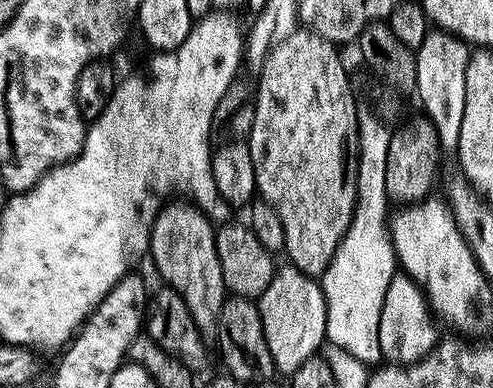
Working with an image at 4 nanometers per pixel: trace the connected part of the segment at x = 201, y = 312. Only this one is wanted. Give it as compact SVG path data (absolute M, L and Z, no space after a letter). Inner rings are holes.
M190 201L168 202L155 217L151 229L149 259L155 262L162 282L173 288L185 301L200 335L215 337L219 333L219 318L225 298L221 277L221 261L215 248L216 228L212 220Z

